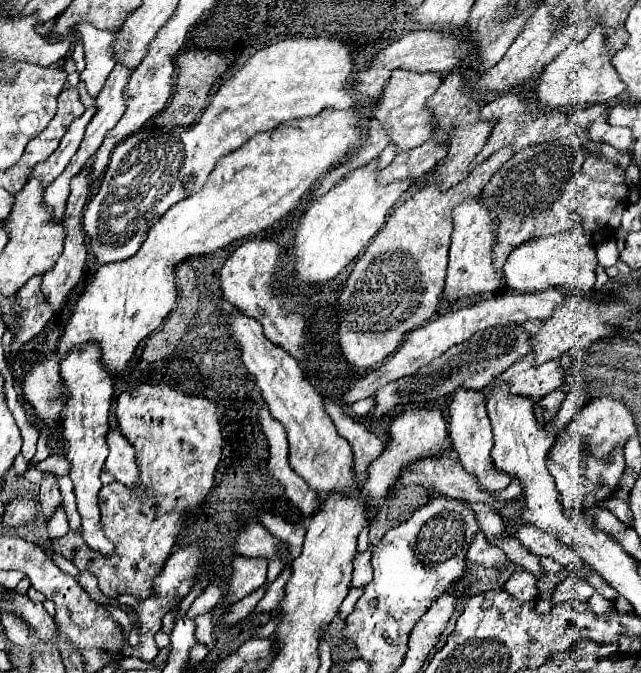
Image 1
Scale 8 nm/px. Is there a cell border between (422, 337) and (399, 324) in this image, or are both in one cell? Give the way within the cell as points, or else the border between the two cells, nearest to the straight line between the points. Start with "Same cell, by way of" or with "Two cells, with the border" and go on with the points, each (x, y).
Two cells, with the border (367, 371), (382, 365), (388, 357), (391, 357), (397, 351), (397, 348), (404, 342), (409, 332), (426, 325), (430, 319), (436, 316)

